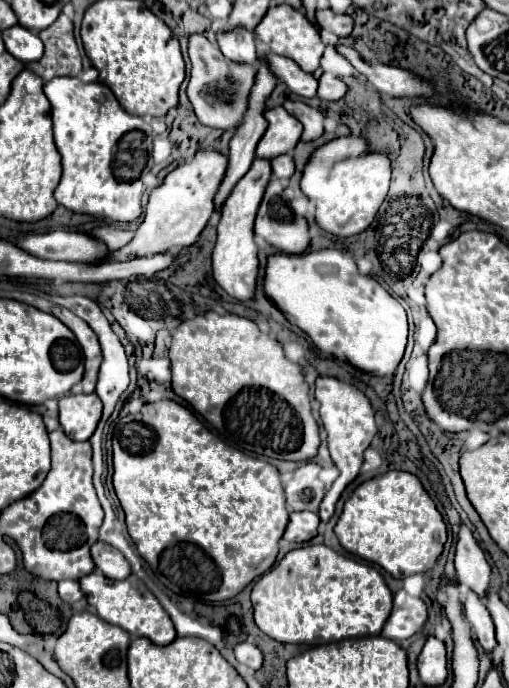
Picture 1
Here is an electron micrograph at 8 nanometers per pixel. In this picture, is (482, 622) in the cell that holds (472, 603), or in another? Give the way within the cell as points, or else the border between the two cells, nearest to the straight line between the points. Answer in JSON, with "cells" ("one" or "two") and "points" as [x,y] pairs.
{"cells":"one","points":[[475,613]]}

